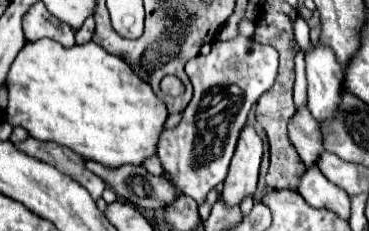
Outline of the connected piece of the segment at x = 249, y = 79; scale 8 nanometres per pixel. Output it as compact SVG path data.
M251 38L215 42L207 56L195 56L185 64L185 74L193 84L193 98L183 112L179 126L163 132L159 140L159 160L181 194L203 204L211 188L221 184L245 126L251 106L267 92L277 76L277 52Z

